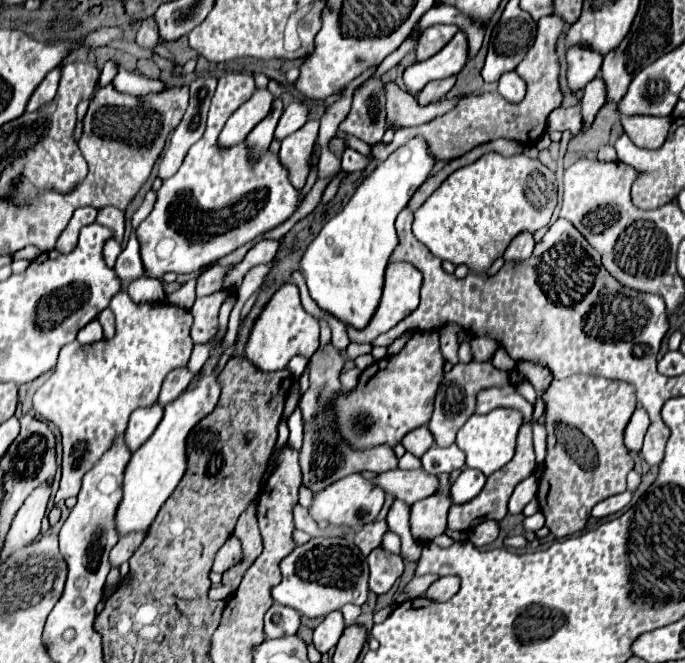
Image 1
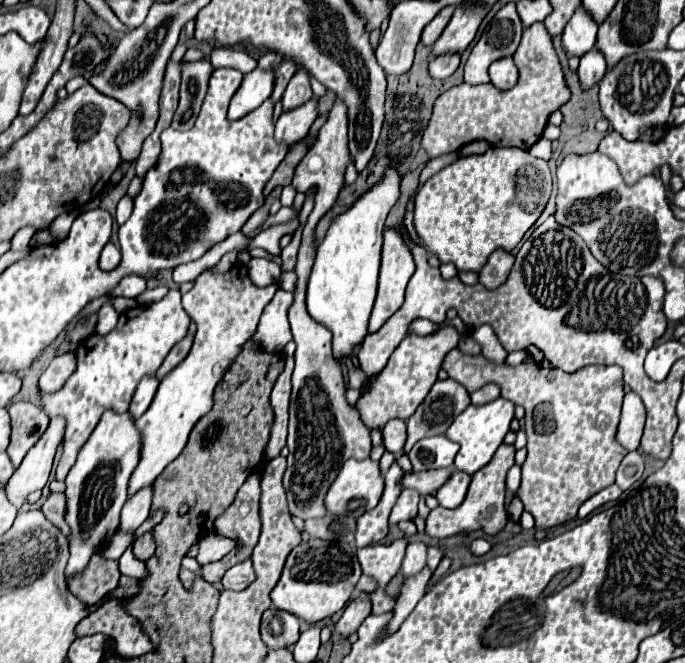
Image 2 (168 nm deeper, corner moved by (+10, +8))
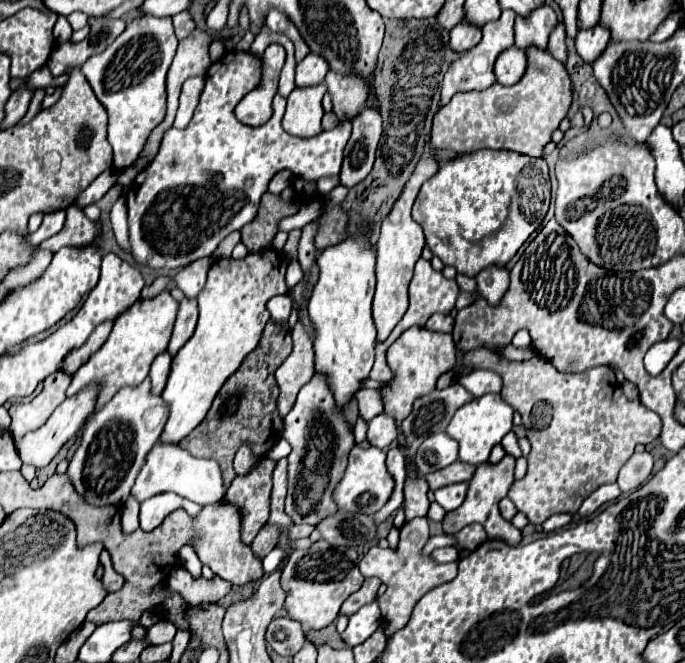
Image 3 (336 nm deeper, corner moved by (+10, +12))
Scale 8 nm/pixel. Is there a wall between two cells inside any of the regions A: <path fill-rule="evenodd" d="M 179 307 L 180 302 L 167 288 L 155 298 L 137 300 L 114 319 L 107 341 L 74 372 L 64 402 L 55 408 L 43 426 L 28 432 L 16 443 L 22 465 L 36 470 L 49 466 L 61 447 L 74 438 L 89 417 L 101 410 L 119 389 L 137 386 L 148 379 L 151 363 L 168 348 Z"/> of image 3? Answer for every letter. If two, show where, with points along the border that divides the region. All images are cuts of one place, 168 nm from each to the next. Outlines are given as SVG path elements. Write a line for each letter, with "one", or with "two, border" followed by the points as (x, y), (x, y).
A: two, border (66, 397), (85, 387), (94, 386), (97, 392), (91, 411), (93, 413)

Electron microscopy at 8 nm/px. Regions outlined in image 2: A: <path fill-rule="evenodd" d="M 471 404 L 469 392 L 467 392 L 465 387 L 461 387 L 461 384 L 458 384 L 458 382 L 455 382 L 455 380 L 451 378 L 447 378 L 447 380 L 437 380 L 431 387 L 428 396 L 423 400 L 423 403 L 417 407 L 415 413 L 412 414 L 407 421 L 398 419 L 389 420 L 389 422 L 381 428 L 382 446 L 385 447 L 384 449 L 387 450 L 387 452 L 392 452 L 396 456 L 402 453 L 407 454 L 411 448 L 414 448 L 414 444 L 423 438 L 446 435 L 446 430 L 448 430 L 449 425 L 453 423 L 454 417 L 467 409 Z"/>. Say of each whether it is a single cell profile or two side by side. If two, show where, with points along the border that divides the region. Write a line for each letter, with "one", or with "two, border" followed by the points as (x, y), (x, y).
A: two, border (406, 421), (406, 436), (401, 449), (402, 452)

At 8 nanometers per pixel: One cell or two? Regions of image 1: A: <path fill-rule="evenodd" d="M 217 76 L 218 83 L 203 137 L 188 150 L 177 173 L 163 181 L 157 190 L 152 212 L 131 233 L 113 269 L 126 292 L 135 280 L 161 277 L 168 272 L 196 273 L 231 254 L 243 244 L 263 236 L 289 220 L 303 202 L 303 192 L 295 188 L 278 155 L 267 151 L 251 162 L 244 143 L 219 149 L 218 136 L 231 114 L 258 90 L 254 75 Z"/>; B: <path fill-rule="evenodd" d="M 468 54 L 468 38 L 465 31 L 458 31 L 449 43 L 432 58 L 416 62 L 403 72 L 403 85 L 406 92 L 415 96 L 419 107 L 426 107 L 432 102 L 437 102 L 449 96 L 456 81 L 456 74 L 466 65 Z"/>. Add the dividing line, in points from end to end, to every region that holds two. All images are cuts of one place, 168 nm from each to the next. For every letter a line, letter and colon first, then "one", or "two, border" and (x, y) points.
A: two, border (135, 230), (140, 258), (147, 277)
B: two, border (455, 76), (451, 75), (442, 79), (434, 79), (415, 96)

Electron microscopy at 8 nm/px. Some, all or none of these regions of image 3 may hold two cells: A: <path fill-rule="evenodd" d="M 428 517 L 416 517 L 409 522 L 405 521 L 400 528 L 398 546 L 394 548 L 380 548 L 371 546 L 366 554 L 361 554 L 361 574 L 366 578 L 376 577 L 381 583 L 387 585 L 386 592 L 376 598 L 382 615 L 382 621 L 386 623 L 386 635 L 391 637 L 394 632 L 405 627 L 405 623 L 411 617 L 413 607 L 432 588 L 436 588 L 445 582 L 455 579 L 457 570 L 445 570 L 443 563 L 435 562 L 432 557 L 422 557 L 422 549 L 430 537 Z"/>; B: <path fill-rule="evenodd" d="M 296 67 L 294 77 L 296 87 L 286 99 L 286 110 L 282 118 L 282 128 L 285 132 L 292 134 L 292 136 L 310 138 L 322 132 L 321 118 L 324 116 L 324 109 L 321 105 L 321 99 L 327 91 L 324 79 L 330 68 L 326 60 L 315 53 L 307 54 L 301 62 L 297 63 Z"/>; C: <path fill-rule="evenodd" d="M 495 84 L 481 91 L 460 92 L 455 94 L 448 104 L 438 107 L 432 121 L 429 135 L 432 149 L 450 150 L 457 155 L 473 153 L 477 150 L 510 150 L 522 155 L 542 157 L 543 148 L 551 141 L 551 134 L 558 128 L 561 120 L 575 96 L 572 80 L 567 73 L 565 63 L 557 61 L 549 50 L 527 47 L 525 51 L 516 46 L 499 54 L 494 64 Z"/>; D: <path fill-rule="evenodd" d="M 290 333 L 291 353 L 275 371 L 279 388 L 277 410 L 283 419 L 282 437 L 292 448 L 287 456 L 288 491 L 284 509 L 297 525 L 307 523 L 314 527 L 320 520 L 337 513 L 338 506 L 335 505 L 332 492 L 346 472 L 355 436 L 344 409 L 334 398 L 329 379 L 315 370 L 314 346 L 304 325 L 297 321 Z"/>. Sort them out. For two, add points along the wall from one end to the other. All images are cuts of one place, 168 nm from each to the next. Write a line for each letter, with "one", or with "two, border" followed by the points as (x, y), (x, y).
A: one
B: two, border (323, 83), (316, 83), (306, 87), (295, 87)
C: two, border (525, 51), (526, 66), (522, 76), (511, 85), (503, 85), (498, 81), (496, 82)
D: two, border (315, 370), (299, 389), (292, 407), (283, 416), (283, 419)

